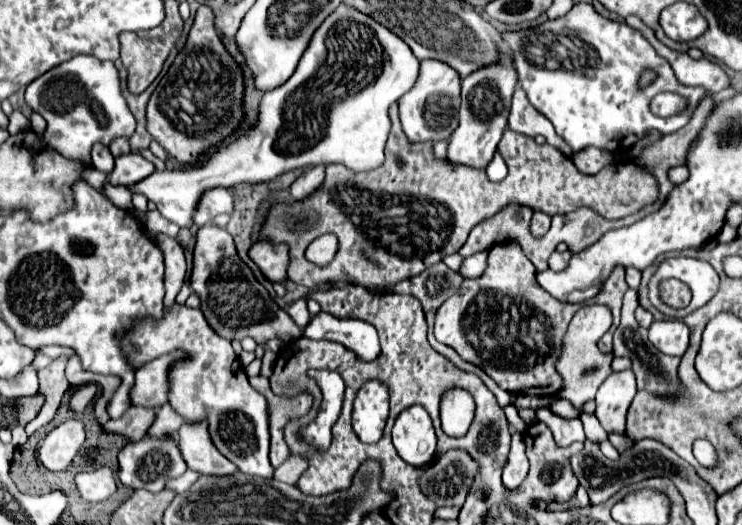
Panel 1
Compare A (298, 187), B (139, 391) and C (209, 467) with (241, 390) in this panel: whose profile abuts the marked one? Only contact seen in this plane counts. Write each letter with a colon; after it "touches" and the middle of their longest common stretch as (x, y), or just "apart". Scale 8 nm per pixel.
A: apart
B: touches (170, 366)
C: touches (212, 441)

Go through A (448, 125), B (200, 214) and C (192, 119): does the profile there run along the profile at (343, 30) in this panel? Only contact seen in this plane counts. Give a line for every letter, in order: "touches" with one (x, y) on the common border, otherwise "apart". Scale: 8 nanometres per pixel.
A: touches (413, 84)
B: touches (201, 196)
C: touches (189, 166)

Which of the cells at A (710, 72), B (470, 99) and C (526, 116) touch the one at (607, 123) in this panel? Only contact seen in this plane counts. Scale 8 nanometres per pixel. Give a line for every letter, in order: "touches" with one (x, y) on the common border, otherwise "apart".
A: touches (664, 58)
B: touches (515, 71)
C: touches (545, 117)

